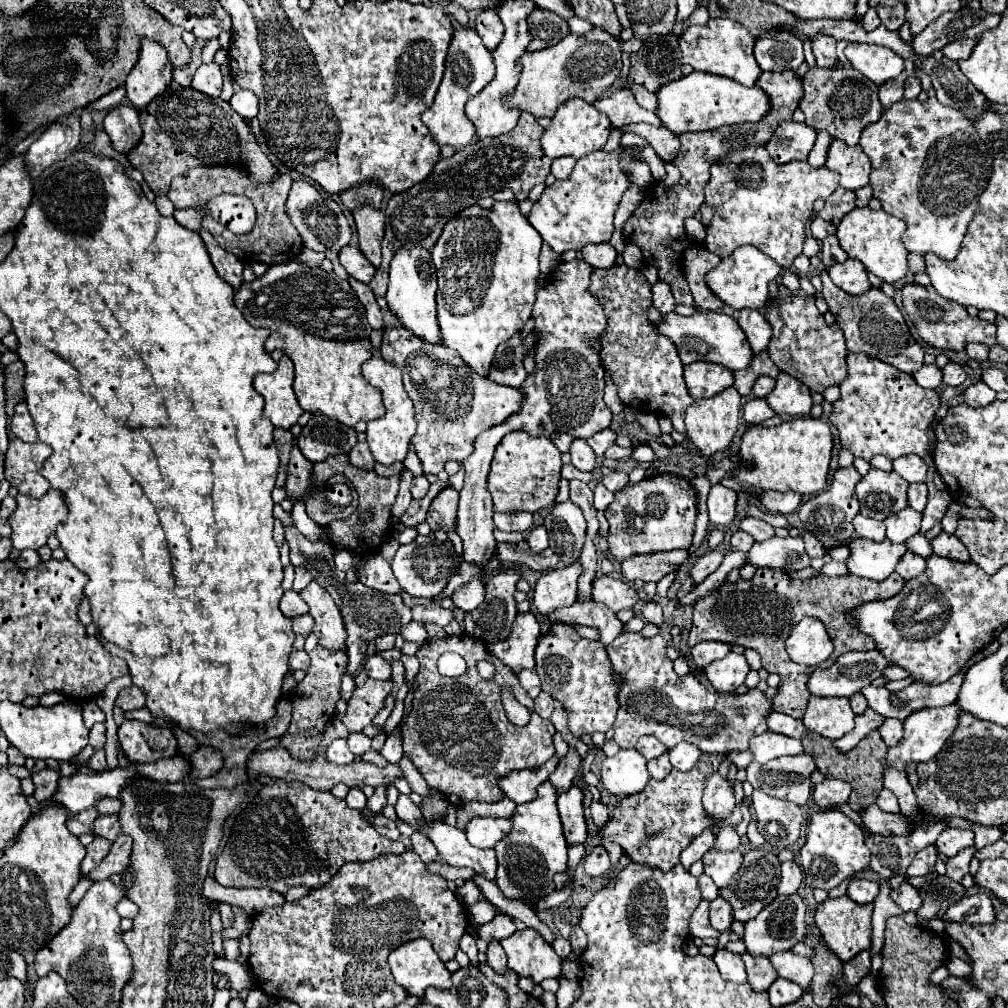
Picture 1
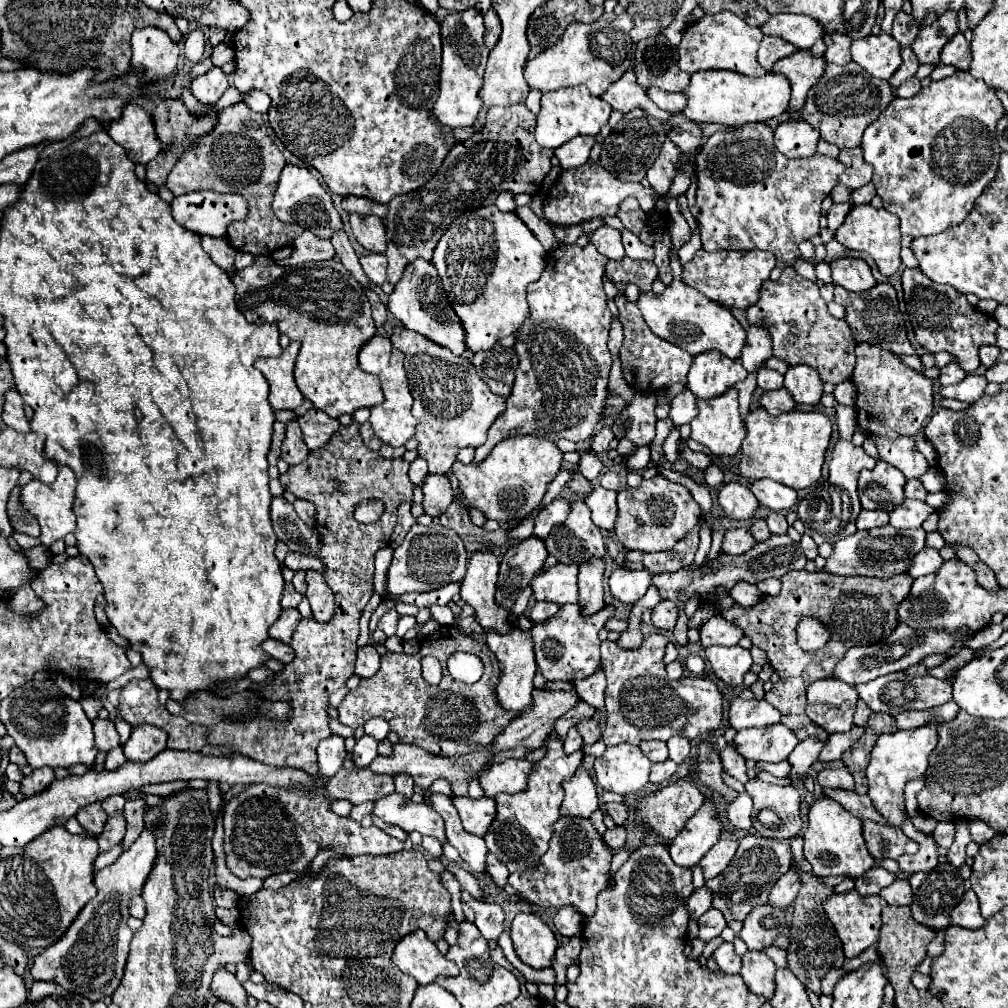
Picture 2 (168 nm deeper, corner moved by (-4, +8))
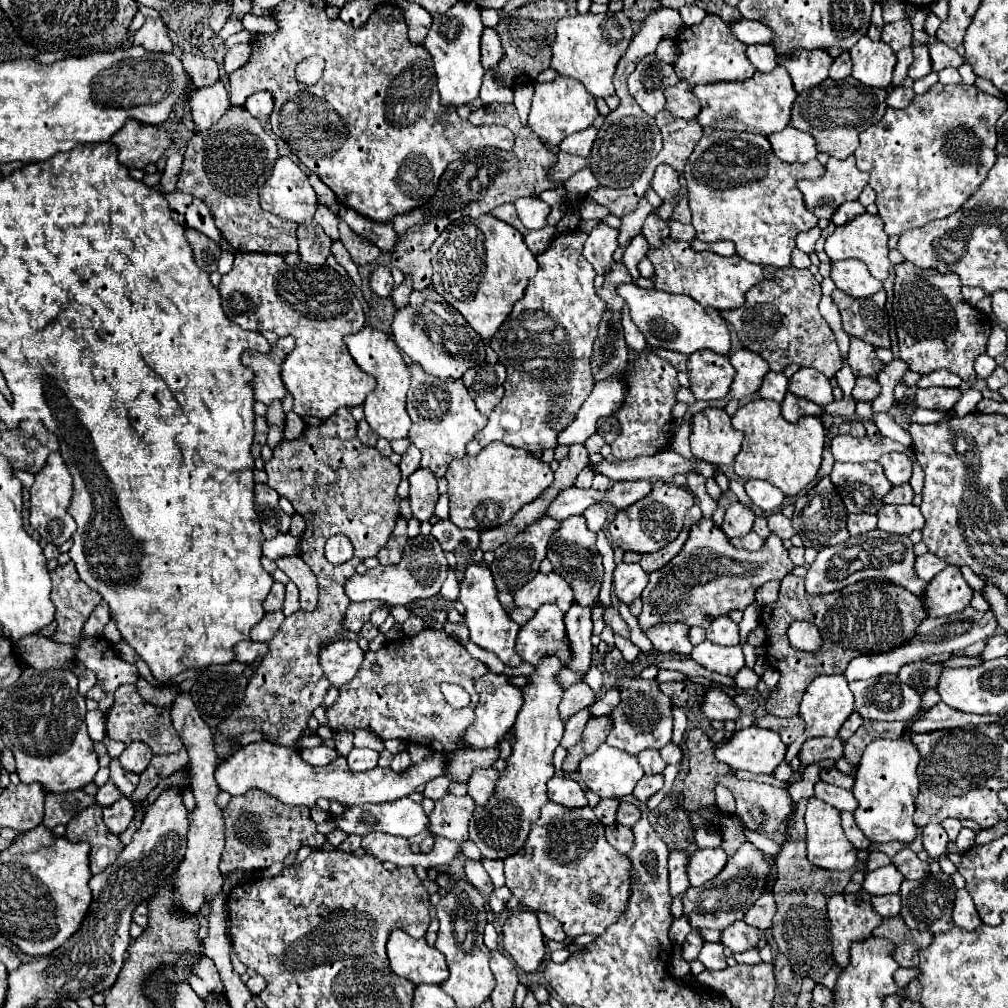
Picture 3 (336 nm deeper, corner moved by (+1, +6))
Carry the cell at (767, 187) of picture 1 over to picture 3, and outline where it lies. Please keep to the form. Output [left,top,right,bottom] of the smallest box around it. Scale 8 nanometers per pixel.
[685,128,825,268]

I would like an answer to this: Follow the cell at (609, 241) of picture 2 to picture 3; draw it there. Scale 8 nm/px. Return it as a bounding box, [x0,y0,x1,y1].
[583,222,619,276]

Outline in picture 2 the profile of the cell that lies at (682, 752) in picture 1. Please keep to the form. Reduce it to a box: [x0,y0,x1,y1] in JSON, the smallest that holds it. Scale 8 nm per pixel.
[668,736,690,764]

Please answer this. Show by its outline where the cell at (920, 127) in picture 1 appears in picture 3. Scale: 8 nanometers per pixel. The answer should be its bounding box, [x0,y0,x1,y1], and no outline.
[855,84,1007,236]

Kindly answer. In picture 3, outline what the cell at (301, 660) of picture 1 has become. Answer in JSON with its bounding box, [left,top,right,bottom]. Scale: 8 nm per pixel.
[235,640,267,664]

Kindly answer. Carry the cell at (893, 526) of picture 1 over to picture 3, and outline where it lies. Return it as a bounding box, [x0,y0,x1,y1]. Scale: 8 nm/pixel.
[877,504,925,542]

